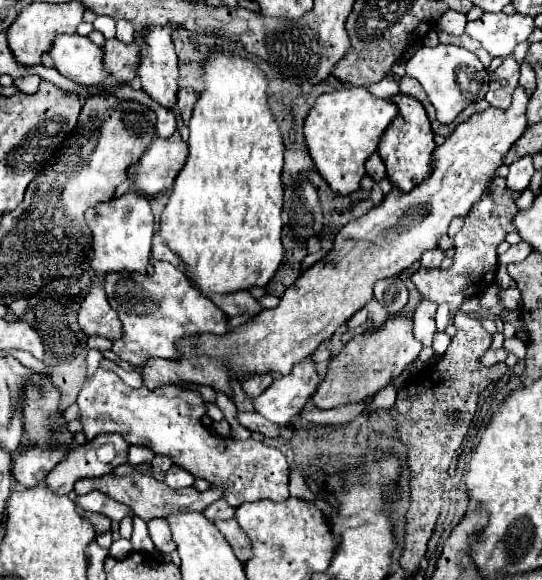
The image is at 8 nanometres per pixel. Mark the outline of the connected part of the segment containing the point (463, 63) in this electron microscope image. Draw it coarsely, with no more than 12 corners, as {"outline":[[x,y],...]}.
{"outline":[[421,46],[407,76],[451,124],[485,98],[489,72],[459,46]]}

